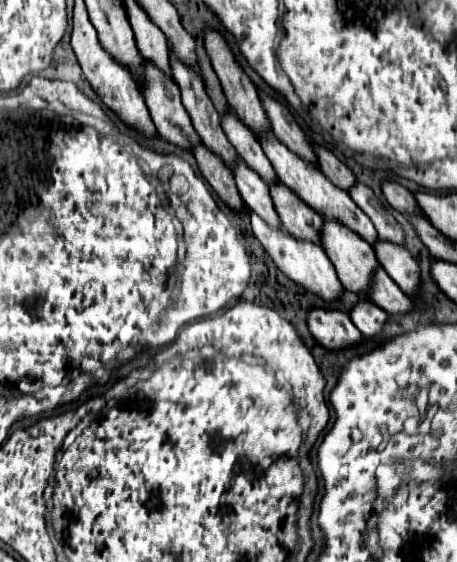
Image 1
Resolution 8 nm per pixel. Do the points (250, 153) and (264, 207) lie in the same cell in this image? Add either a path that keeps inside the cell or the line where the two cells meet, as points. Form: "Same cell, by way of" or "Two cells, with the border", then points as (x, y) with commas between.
Two cells, with the border (239, 159), (246, 163), (246, 166), (251, 171), (256, 172), (270, 187)

